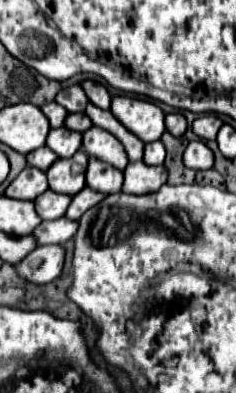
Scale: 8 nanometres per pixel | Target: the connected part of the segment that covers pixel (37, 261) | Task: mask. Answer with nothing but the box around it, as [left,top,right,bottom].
[16,245,66,285]

